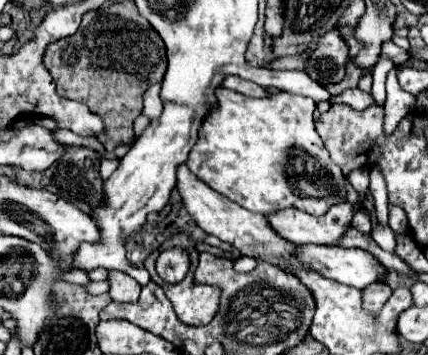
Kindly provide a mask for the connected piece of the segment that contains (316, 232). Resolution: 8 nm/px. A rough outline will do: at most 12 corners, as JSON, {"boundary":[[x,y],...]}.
{"boundary":[[339,203],[323,217],[299,209],[269,215],[295,245],[339,245],[359,205]]}

